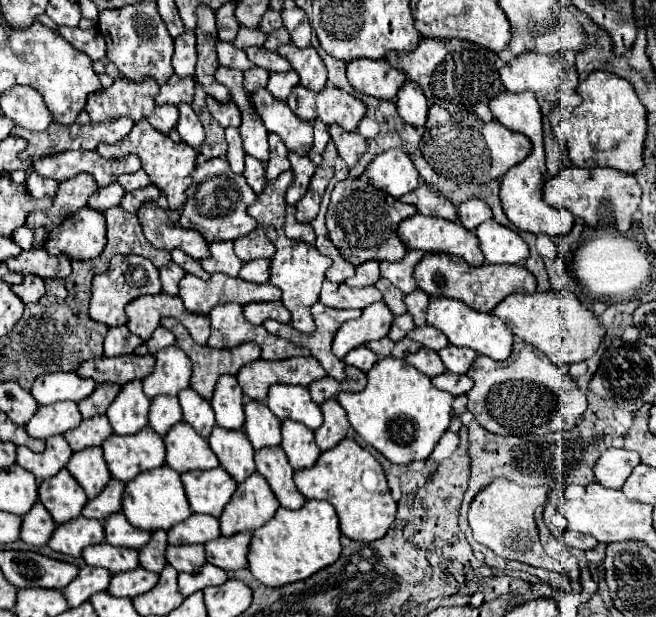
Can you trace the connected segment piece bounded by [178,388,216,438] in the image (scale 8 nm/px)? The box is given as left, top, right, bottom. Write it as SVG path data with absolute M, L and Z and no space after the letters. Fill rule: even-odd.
M186 388L184 392L180 392L178 400L184 412L184 422L188 422L202 438L208 438L216 424L210 402L198 396L192 388Z

